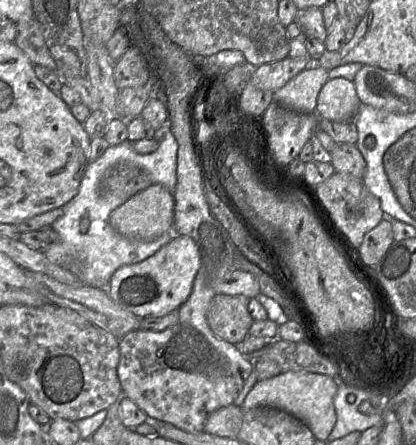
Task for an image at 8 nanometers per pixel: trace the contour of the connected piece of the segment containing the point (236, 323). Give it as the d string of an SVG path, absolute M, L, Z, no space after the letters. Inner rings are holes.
M217 294L213 298L206 319L219 339L239 346L247 338L254 323L248 311L249 301L244 295Z

